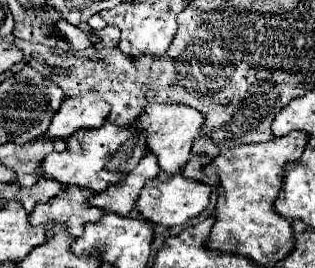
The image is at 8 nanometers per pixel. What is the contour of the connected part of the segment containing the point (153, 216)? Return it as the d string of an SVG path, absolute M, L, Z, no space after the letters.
M160 173L156 177L156 181L148 181L148 185L144 185L142 193L140 193L140 199L136 203L136 209L134 213L142 215L144 219L156 223L156 225L166 225L166 227L174 227L174 225L182 225L186 223L188 219L200 215L208 203L210 203L210 193L212 193L212 187L208 183L202 183L202 181L194 181L194 179L188 179L184 177L182 173L174 173L174 175L168 175L168 173Z

